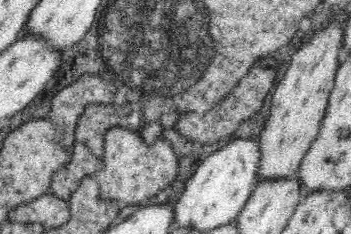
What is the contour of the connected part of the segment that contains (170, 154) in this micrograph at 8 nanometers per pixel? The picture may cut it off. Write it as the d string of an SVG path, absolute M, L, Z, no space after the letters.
M116 126L108 129L108 132L105 133L103 148L104 167L102 175L98 175L98 185L101 197L113 204L118 200L127 204L146 202L150 197L154 197L159 191L170 185L178 174L178 157L172 149L170 140L164 137L159 137L153 145L148 145L139 133Z

